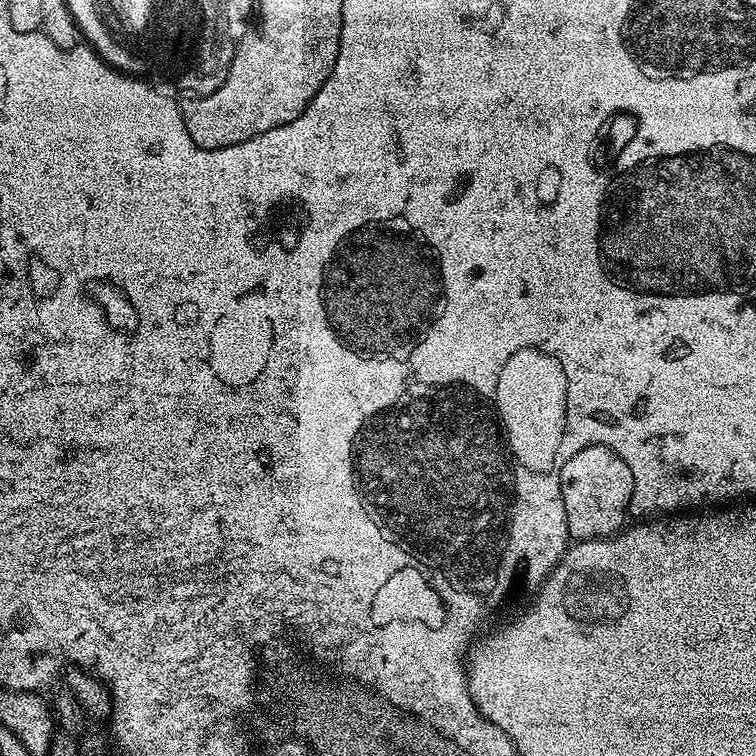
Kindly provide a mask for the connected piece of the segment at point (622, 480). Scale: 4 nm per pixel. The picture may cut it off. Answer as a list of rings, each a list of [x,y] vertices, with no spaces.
[[[591,444],[574,454],[560,471],[560,493],[569,537],[578,542],[603,539],[623,529],[634,488],[633,471],[612,448]]]

